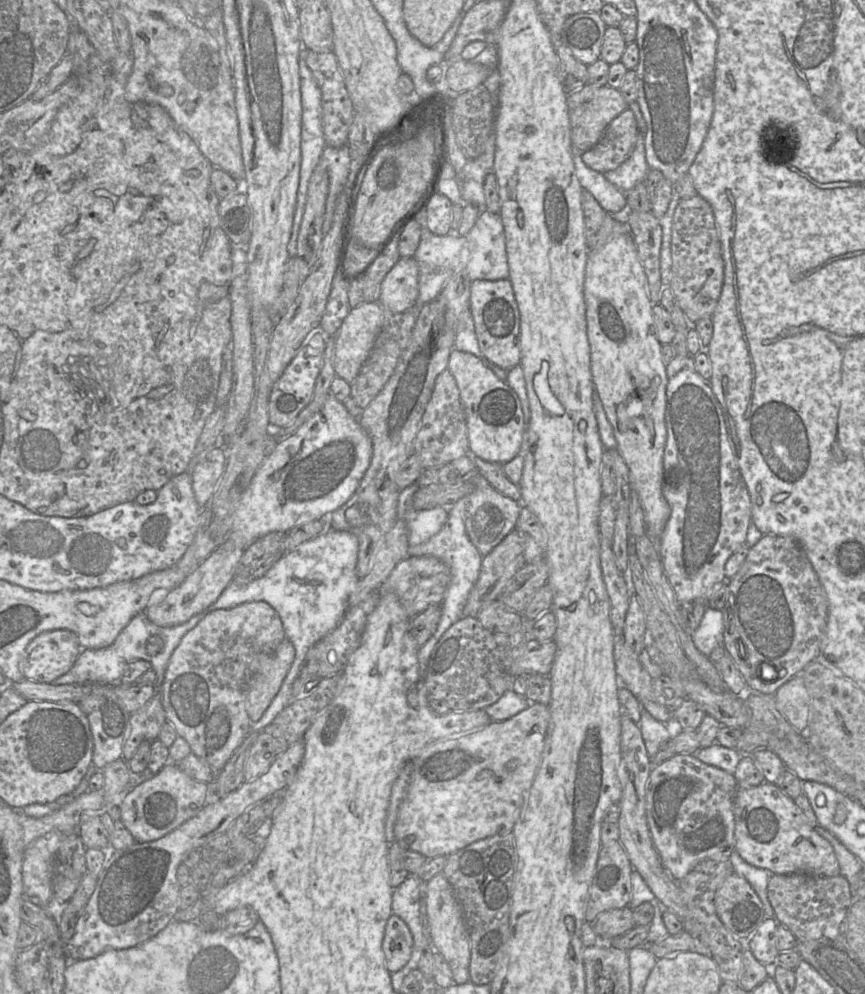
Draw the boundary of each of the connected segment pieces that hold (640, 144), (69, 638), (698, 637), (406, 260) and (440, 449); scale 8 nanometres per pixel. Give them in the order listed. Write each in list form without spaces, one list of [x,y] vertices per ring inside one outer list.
[[[639,132],[631,156],[618,168],[605,172],[603,176],[620,191],[626,193],[638,183],[644,182],[648,171],[644,135]]]
[[[70,630],[42,632],[25,649],[23,677],[36,683],[53,683],[71,669],[81,650],[77,635]]]
[[[707,607],[691,638],[696,648],[706,656],[718,646],[723,646],[723,612]]]
[[[401,257],[381,284],[379,303],[400,313],[411,309],[419,295],[419,266],[414,257]]]
[[[448,369],[436,378],[434,388],[422,416],[421,426],[414,440],[413,454],[420,460],[423,470],[439,467],[469,453],[465,411],[456,381]]]

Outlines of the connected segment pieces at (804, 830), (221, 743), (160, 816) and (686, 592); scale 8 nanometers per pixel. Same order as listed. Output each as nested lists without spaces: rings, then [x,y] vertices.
[[[767,781],[757,786],[738,787],[734,798],[735,850],[749,864],[777,874],[839,875],[833,846],[808,823],[794,800]]]
[[[265,601],[246,602],[230,609],[217,609],[203,617],[197,625],[188,631],[181,639],[179,645],[173,651],[167,665],[164,679],[160,688],[160,696],[166,720],[170,722],[177,735],[184,738],[189,744],[191,751],[204,759],[218,773],[229,761],[235,750],[241,745],[246,736],[251,732],[252,721],[245,707],[245,687],[249,680],[249,665],[259,654],[274,652],[285,639],[283,624],[278,612]]]
[[[169,761],[160,771],[143,781],[119,802],[121,821],[135,842],[157,840],[195,816],[207,803],[208,784],[183,772]]]
[[[678,356],[666,365],[667,388],[666,388],[666,444],[663,454],[663,475],[662,475],[662,493],[669,505],[670,515],[665,524],[664,530],[658,542],[662,566],[667,579],[673,588],[678,602],[680,601],[707,601],[712,597],[715,590],[726,583],[724,572],[725,564],[728,558],[741,546],[746,545],[747,530],[751,520],[751,499],[748,488],[741,474],[737,462],[734,448],[731,443],[728,426],[723,415],[722,408],[711,388],[710,382],[704,380],[695,370],[694,356]]]

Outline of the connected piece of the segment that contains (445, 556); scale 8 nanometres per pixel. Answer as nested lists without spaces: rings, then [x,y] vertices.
[[[469,496],[463,497],[448,508],[448,518],[441,530],[427,541],[409,547],[409,556],[433,556],[445,563],[450,571],[450,583],[441,602],[442,614],[434,634],[418,650],[421,678],[426,670],[430,654],[446,630],[463,617],[463,610],[468,596],[474,587],[482,564],[482,554],[471,543],[465,531],[466,507],[468,511]]]

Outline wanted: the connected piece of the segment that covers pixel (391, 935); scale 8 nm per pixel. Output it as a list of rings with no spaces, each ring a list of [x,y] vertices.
[[[396,914],[387,920],[382,951],[385,956],[386,969],[390,972],[399,971],[409,961],[414,940],[408,925]]]

